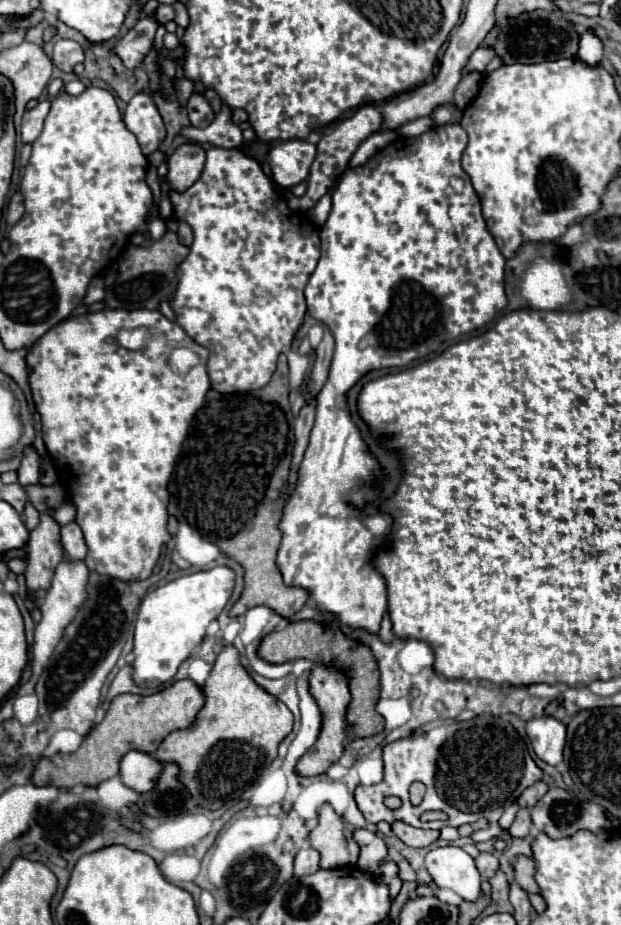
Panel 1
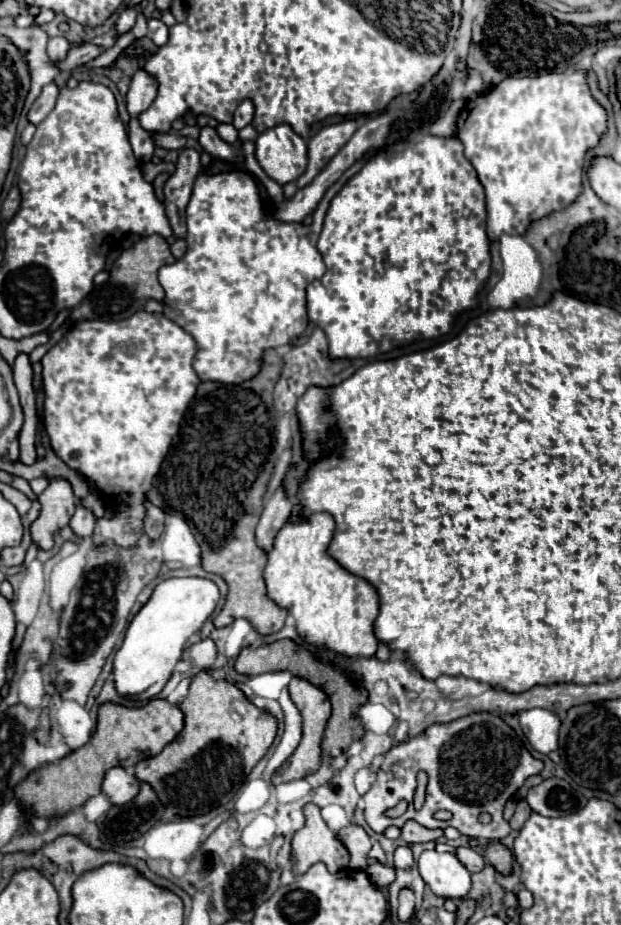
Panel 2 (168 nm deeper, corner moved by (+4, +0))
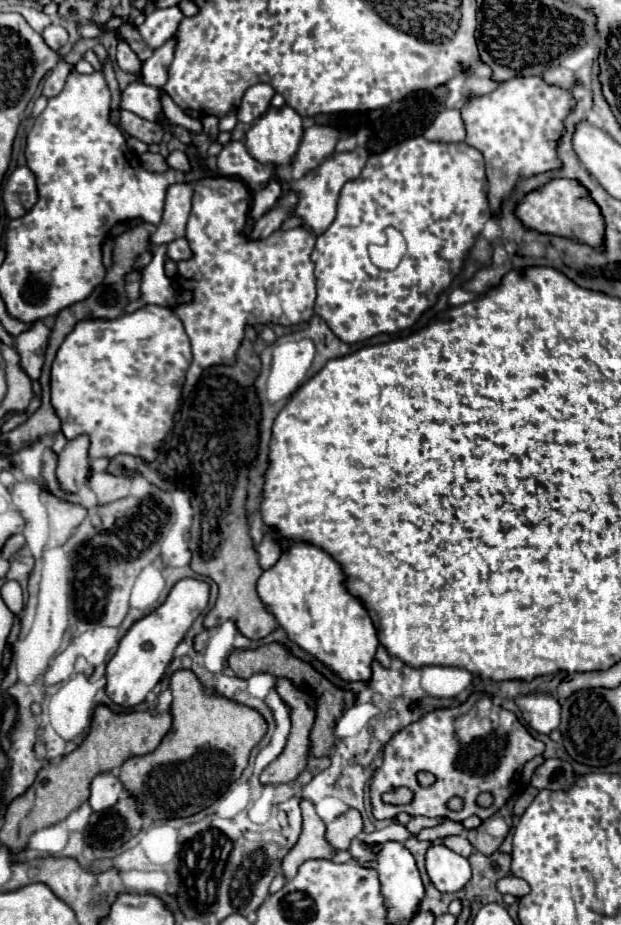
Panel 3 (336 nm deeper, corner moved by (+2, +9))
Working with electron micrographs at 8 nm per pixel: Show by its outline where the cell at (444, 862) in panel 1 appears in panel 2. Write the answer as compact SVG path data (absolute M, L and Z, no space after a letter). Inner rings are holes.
M423 851L417 865L423 881L437 897L463 899L471 889L471 873L455 853Z

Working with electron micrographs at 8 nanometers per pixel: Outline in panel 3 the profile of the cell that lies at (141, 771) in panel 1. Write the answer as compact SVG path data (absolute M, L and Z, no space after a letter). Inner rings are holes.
M103 772L99 776L93 778L91 786L89 786L89 806L93 808L93 812L103 812L111 806L117 804L121 792L123 792L123 784L119 782L119 778L111 772Z

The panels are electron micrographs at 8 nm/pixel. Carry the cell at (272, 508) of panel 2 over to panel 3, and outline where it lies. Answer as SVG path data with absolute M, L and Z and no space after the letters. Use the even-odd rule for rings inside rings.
M267 530L267 532L265 532L265 538L263 538L261 546L257 548L257 554L259 554L259 566L261 566L263 570L271 568L271 566L279 560L279 556L281 556L281 546L277 544L273 530Z

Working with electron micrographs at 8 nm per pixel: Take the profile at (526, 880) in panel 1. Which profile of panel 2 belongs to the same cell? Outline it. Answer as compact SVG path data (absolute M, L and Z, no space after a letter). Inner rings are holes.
M491 841L491 845L485 851L485 859L503 875L509 875L513 871L513 853L497 841Z

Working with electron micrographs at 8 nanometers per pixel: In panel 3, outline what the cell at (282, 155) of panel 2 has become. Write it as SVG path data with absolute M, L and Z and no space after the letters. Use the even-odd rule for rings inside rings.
M291 106L269 108L247 132L245 148L263 164L289 166L303 138L301 116Z

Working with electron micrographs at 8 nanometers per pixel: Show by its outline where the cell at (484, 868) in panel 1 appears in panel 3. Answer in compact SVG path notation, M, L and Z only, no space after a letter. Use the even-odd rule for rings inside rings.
M461 834L461 836L445 836L445 838L443 838L443 844L445 844L449 850L453 850L453 852L465 856L465 858L473 852L471 842L469 842L463 834Z

